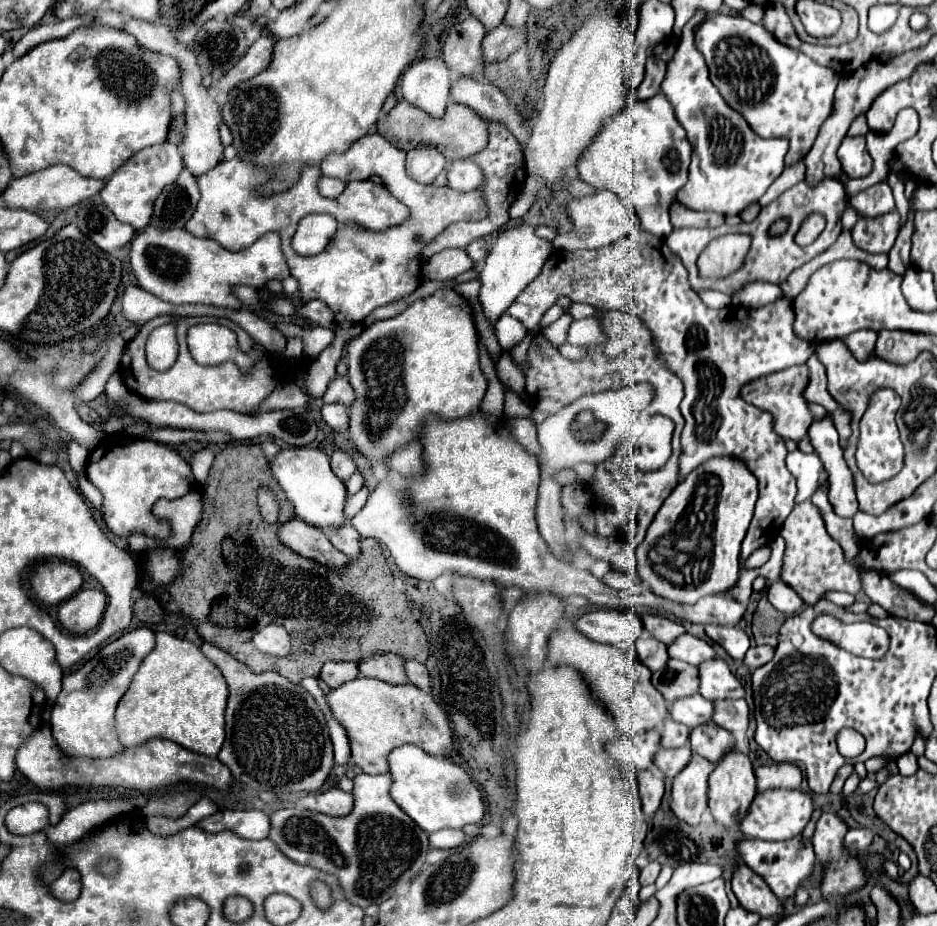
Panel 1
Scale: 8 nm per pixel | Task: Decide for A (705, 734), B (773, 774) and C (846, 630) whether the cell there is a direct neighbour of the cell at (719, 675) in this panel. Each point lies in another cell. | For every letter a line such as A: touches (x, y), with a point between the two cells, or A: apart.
A: apart
B: apart
C: apart

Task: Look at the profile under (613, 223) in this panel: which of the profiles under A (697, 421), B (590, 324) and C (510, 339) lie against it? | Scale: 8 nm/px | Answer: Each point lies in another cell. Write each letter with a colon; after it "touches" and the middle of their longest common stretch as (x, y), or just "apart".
A: touches (586, 249)
B: apart
C: apart

